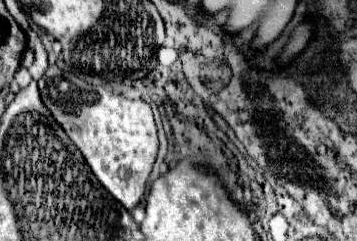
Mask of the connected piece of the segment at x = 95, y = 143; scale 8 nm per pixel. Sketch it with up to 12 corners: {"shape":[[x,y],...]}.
{"shape":[[51,69],[39,91],[99,183],[139,205],[157,157],[149,103]]}

